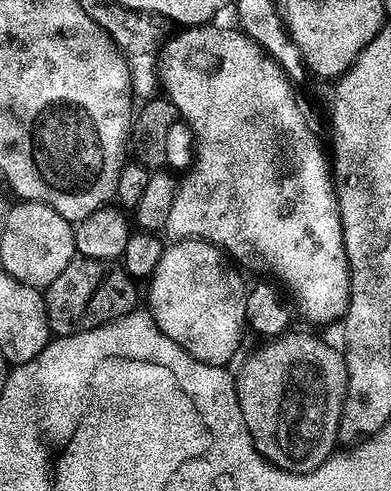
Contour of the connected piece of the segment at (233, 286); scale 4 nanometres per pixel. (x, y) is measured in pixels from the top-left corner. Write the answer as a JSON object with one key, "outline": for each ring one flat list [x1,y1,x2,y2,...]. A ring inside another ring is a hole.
{"outline":[[176,240,164,249,161,261,147,281,147,311,152,313,154,322,158,322,158,330,170,338,170,342,178,342,186,354,190,354,198,362,223,368,231,365,236,351,240,348,240,339,246,333,246,283,236,273,237,265,216,245,207,240]]}

